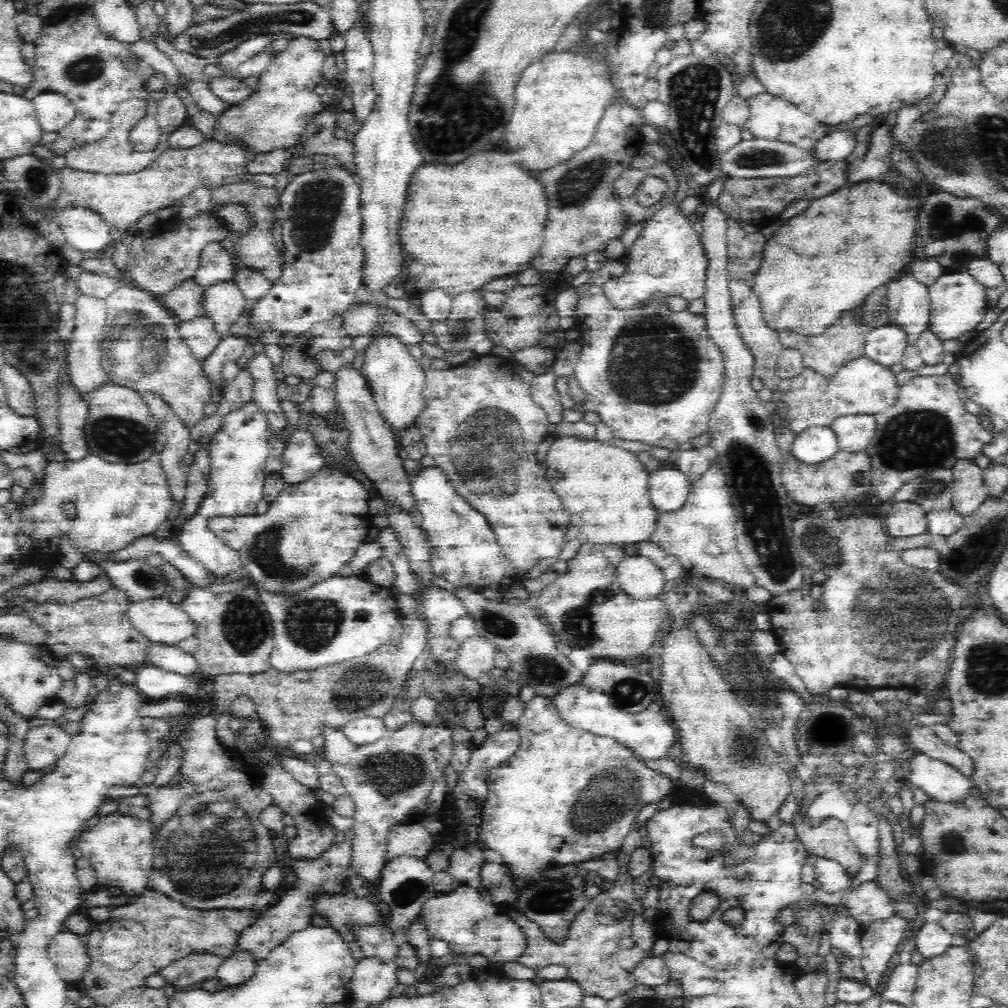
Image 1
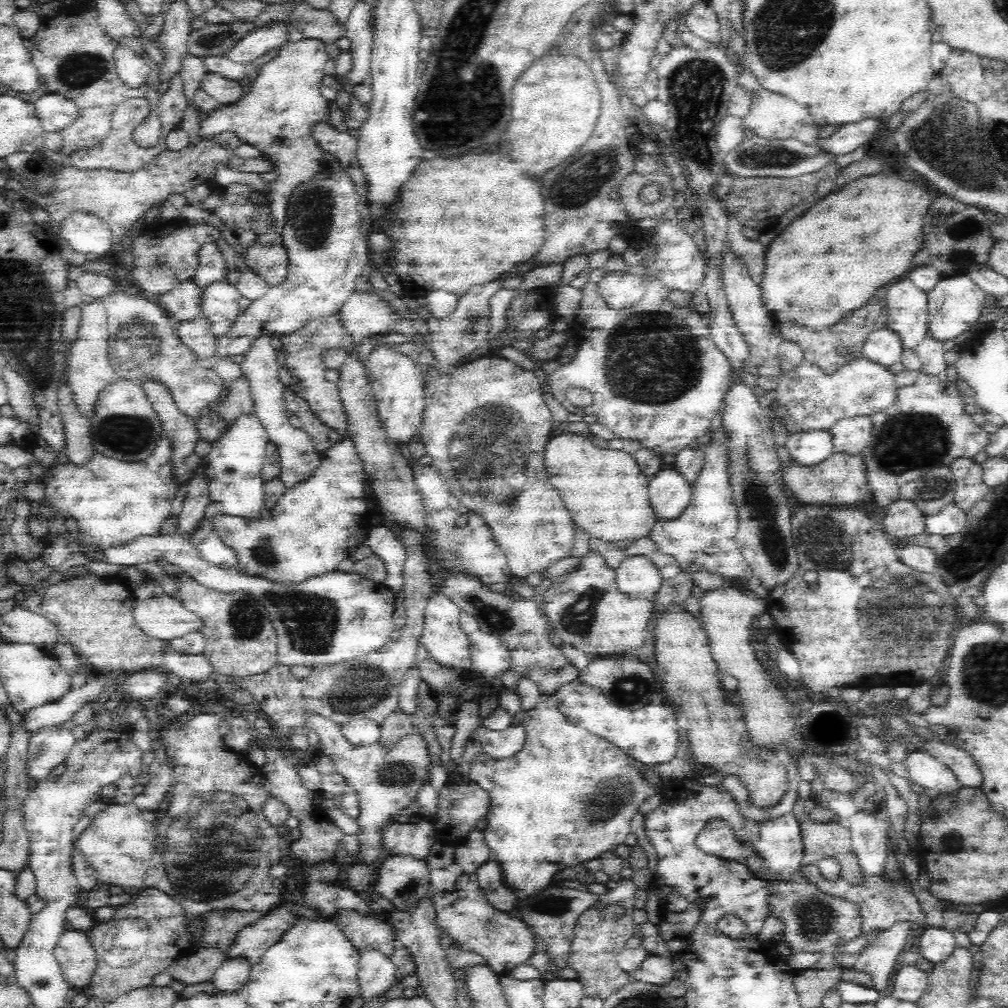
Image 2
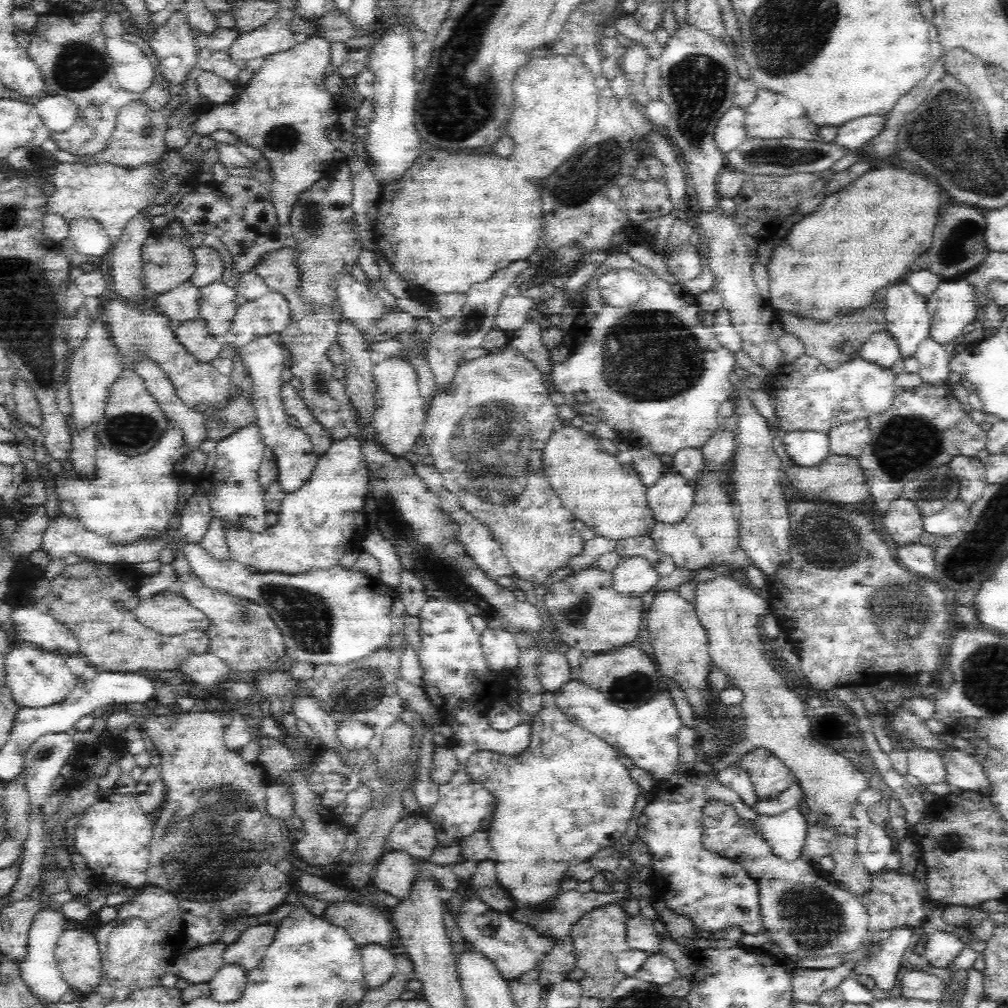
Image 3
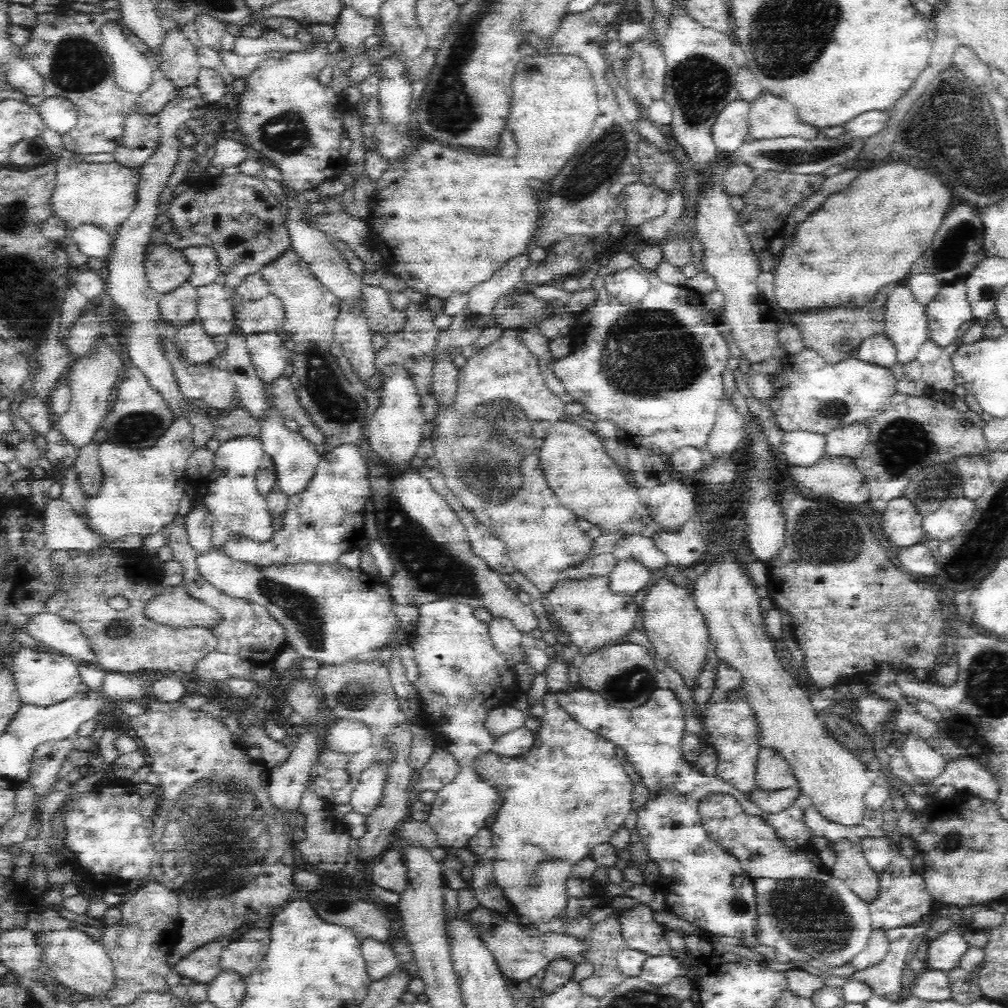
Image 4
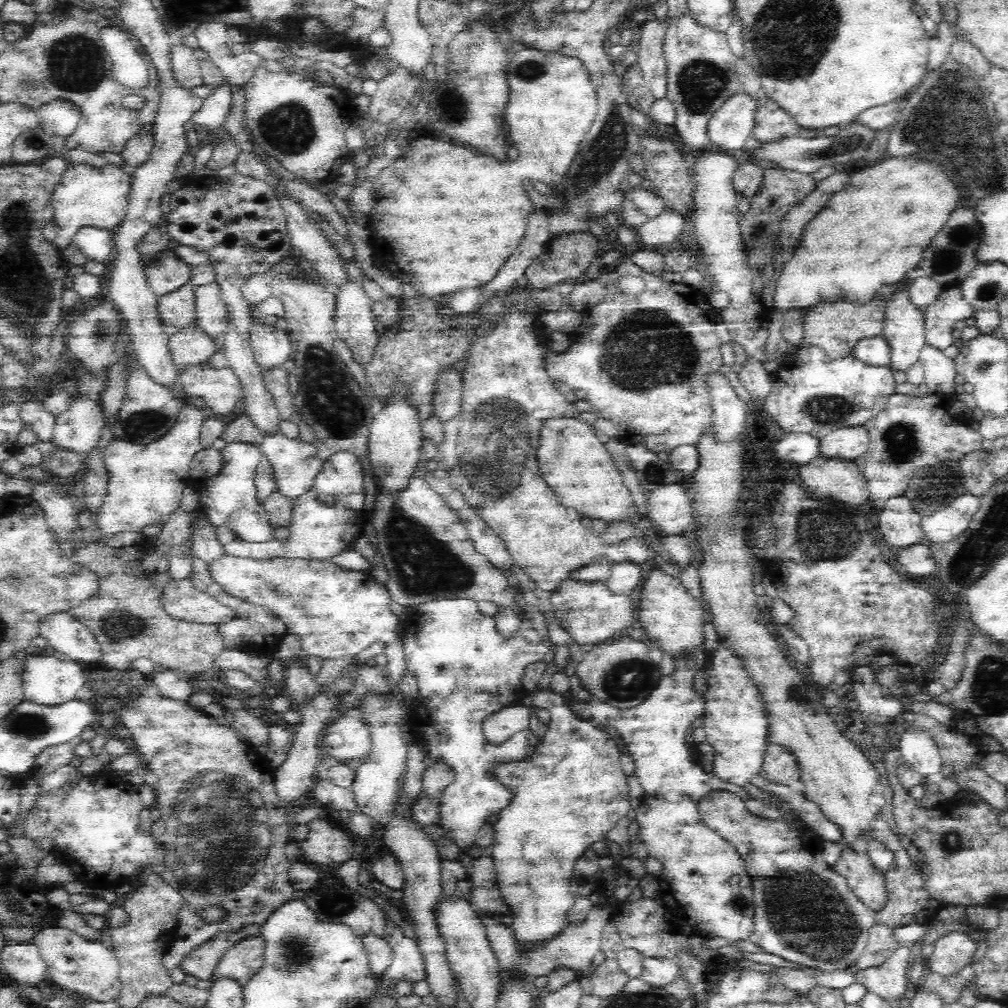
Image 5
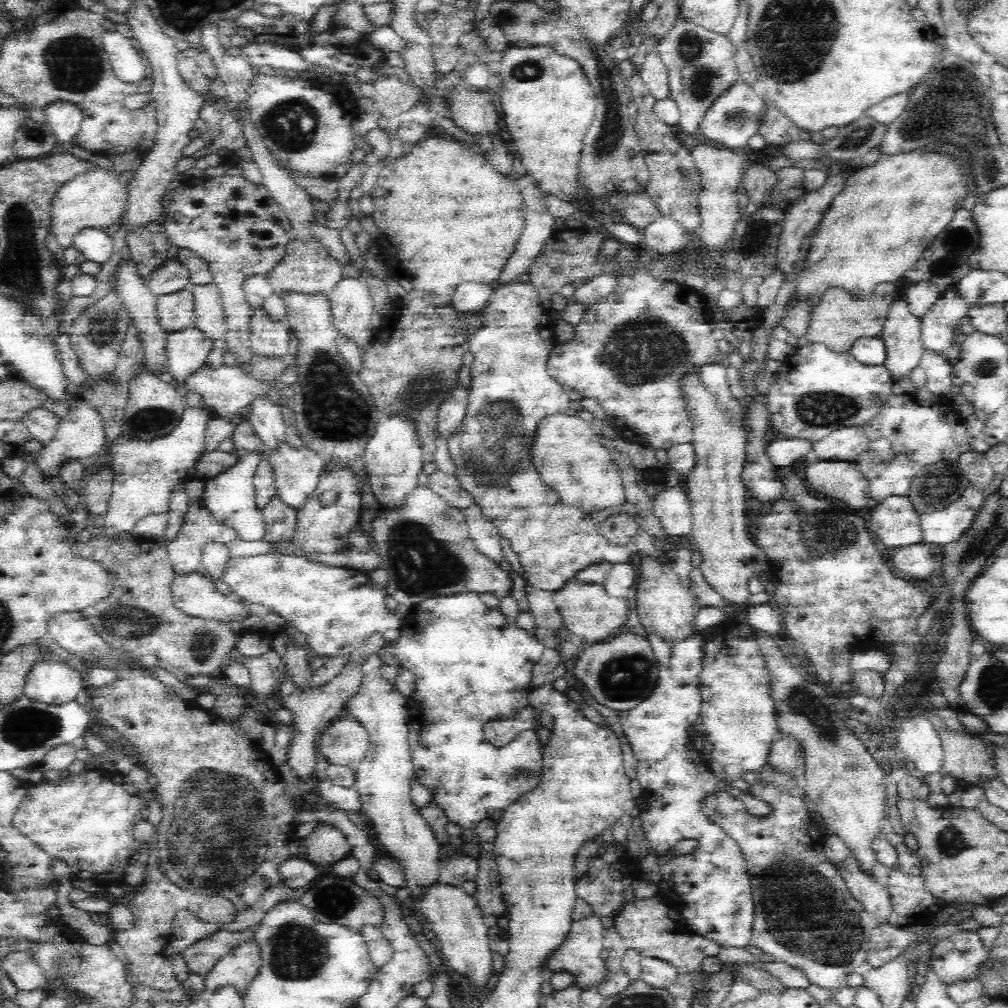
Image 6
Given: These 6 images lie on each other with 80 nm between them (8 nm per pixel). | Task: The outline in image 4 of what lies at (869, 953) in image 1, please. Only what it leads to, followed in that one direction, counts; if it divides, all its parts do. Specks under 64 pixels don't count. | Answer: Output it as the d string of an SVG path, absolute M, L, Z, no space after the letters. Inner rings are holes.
M906 938L891 942L886 958L874 966L858 970L850 979L868 984L871 992L878 996L900 994L902 991L902 972L906 968L908 952L913 952L913 943Z

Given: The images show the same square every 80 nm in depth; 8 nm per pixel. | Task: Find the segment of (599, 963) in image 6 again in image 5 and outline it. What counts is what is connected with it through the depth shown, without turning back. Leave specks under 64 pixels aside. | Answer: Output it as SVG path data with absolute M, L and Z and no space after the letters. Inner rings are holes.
M593 906L581 923L577 925L568 924L558 938L553 939L550 944L540 949L533 949L528 953L518 951L510 925L502 924L498 917L480 914L480 918L484 921L491 950L497 958L499 968L503 974L506 972L511 972L511 974L520 973L520 975L530 975L530 978L536 978L537 976L548 976L552 970L558 968L569 968L576 973L577 978L584 979L593 976L597 970L597 967L594 966L594 956L601 950L602 930L612 920L613 914L610 910Z

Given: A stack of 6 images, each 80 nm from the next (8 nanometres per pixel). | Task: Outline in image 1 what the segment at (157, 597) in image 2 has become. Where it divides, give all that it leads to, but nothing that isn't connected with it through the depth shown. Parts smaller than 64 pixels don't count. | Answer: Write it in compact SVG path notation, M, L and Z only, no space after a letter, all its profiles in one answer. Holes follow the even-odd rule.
M148 598L142 602L134 602L126 612L134 628L150 641L165 645L174 646L187 636L194 635L197 629L196 622L189 614L170 602L169 598Z

